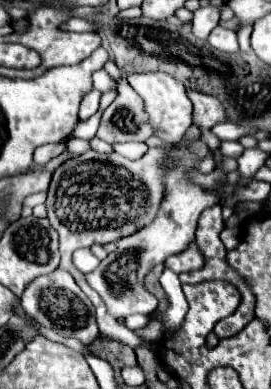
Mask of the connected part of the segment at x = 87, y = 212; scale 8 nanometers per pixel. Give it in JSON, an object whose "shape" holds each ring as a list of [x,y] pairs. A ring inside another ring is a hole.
{"shape":[[[149,148],[145,156],[139,160],[127,160],[117,152],[99,154],[99,152],[85,152],[81,156],[65,160],[55,172],[49,186],[47,196],[47,212],[49,222],[59,234],[59,252],[61,252],[61,268],[75,276],[79,288],[87,294],[97,310],[97,324],[99,332],[105,338],[119,340],[122,344],[135,349],[137,346],[151,348],[151,344],[144,342],[133,331],[119,324],[105,308],[101,296],[87,284],[85,274],[81,273],[73,262],[71,252],[75,248],[89,248],[91,244],[105,244],[119,240],[119,236],[129,236],[149,224],[149,220],[157,214],[161,204],[161,196],[165,192],[161,184],[161,172],[157,172],[157,160],[161,160],[159,148]]]}

